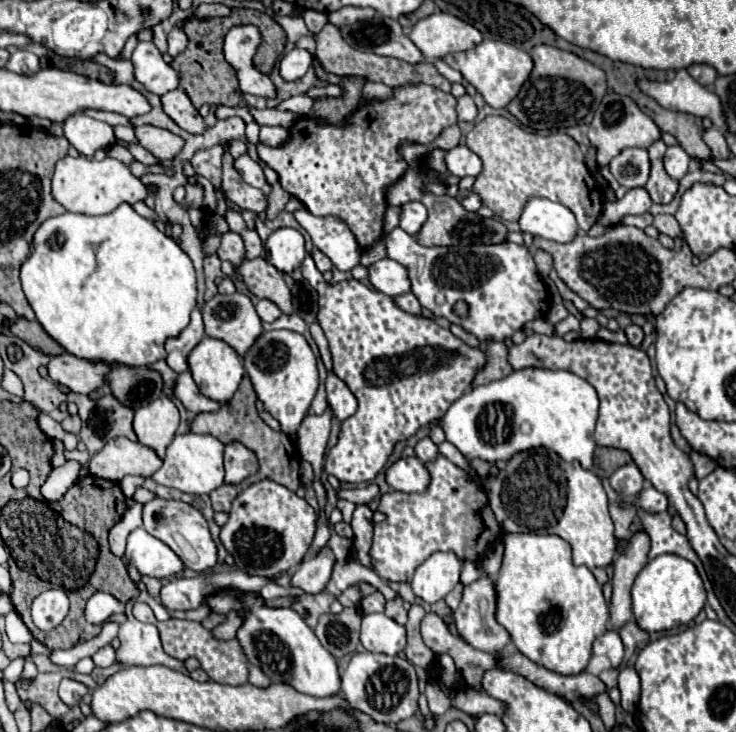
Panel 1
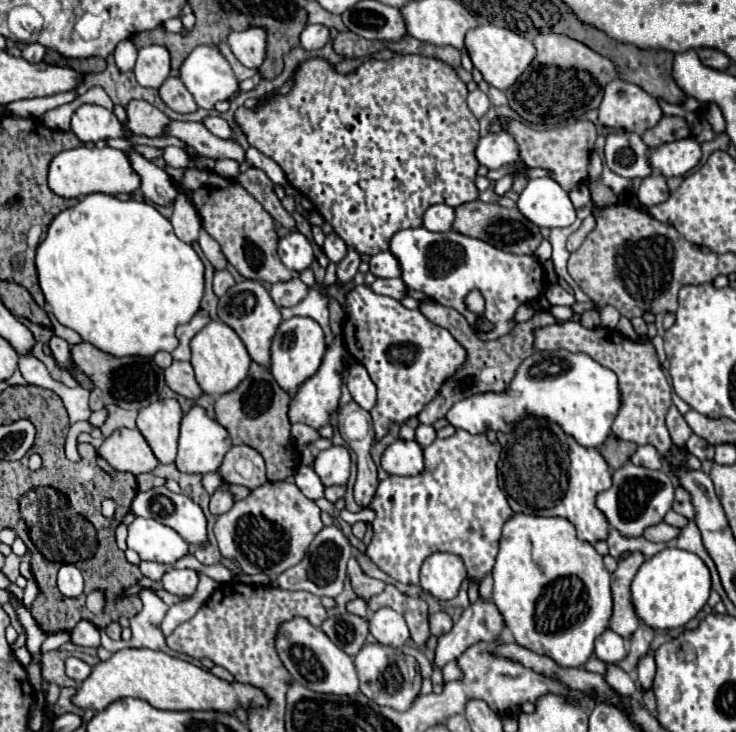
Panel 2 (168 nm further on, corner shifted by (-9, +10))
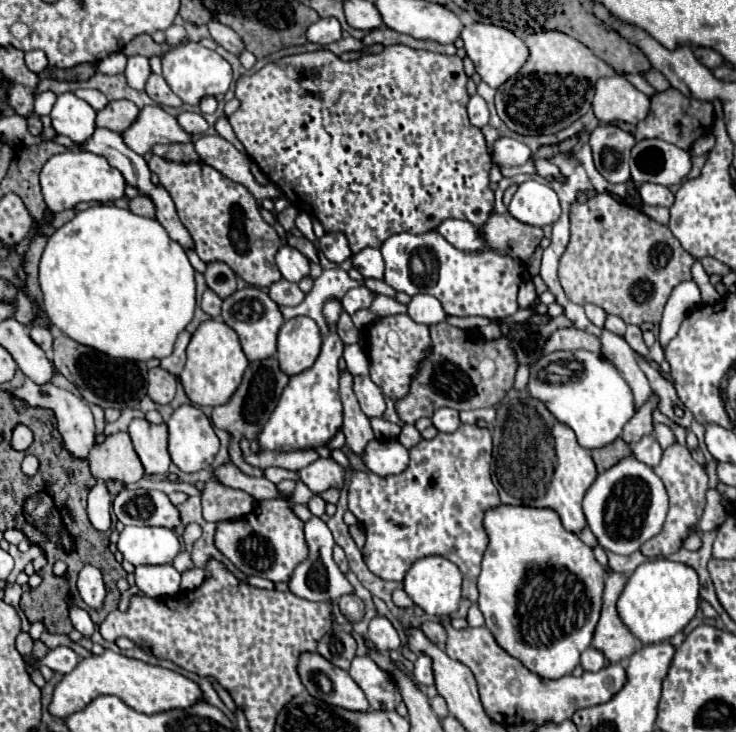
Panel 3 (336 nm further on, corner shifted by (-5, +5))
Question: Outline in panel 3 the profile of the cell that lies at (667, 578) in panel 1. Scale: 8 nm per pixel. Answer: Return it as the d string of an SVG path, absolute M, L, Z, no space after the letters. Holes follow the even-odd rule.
M657 558L641 564L627 580L617 602L617 612L625 626L643 642L657 644L681 632L699 610L699 576L681 562Z

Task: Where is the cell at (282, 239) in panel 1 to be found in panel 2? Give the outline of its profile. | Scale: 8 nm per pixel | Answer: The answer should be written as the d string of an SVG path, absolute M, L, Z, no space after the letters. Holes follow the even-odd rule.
M297 231L297 233L285 235L279 241L279 257L287 269L301 273L313 263L313 249L307 237Z

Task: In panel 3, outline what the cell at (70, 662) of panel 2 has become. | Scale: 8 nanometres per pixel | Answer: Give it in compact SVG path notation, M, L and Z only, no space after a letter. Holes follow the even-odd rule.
M59 646L55 650L51 650L45 658L36 661L34 664L26 663L26 671L31 674L35 669L40 666L49 666L53 672L59 672L59 674L69 674L75 666L79 664L79 656L65 648L65 646Z

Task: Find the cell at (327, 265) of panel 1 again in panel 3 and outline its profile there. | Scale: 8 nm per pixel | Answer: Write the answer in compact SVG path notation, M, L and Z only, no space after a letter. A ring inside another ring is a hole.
M339 232L325 234L325 236L319 240L319 248L321 248L321 252L325 254L325 258L327 258L329 262L335 262L335 264L341 264L343 260L351 258L349 244L347 244L345 236L339 234Z

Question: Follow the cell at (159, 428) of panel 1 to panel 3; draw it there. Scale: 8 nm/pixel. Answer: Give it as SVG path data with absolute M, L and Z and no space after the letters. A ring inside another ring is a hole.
M135 418L129 426L129 436L147 474L163 474L169 470L171 456L167 452L167 424L151 424L145 418Z

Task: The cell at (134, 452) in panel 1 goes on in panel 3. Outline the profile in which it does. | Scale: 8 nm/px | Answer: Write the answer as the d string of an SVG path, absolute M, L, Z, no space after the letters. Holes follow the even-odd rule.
M127 432L107 436L103 444L93 446L87 458L93 476L101 482L119 480L125 484L133 484L145 476L145 468Z

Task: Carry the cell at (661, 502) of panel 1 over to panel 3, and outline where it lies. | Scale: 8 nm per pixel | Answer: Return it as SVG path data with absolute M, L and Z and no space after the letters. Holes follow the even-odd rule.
M633 456L599 474L583 498L583 512L591 532L605 550L615 554L633 554L649 538L657 536L667 518L667 508L669 496L661 478Z

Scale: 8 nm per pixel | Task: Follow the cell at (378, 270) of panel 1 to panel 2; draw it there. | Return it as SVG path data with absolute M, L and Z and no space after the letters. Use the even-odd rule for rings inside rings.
M383 251L383 253L377 253L369 259L369 271L375 275L375 277L399 277L401 275L401 269L399 269L399 263L397 259L389 253L389 251Z

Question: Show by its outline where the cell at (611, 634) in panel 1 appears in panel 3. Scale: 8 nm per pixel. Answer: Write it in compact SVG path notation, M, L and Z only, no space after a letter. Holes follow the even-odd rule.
M589 646L583 654L581 654L581 666L585 672L597 672L603 666L607 666L607 658L601 650L597 650L595 646Z

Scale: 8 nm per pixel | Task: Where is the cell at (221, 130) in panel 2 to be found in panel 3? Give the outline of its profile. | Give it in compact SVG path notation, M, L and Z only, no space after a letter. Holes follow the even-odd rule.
M183 112L177 122L189 132L189 134L207 134L209 130L209 122L201 116L201 114L195 114L195 112Z

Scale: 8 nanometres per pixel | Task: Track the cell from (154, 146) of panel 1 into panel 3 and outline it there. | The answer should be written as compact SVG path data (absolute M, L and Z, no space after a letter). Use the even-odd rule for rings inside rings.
M129 100L109 102L105 110L97 112L97 126L123 134L139 116L139 108Z

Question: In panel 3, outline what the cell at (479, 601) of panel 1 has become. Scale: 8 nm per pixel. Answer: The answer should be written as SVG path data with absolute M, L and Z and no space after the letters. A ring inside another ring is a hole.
M421 654L417 660L415 660L415 670L413 670L413 676L419 684L423 686L431 686L433 684L433 660L427 656L427 654Z

